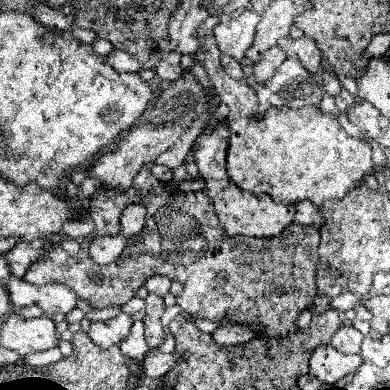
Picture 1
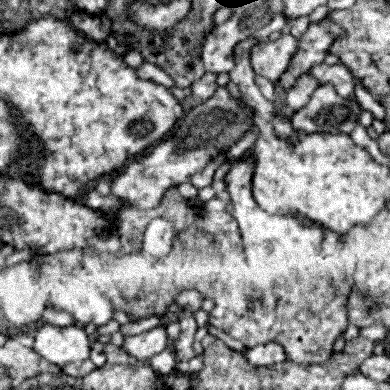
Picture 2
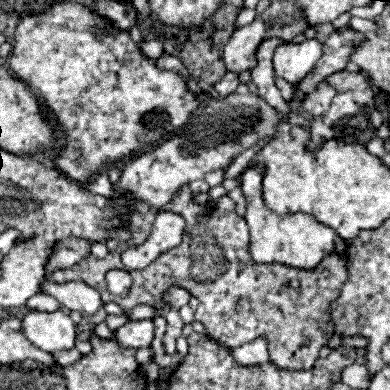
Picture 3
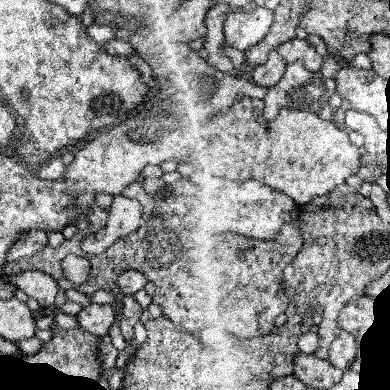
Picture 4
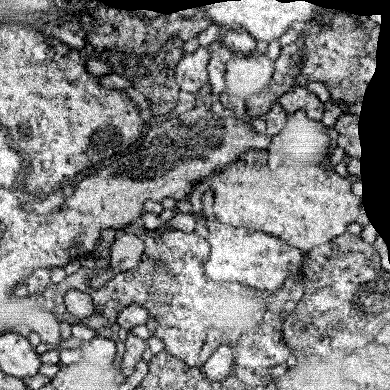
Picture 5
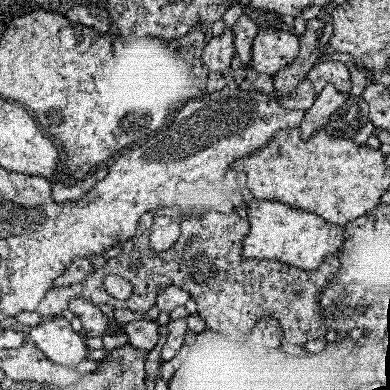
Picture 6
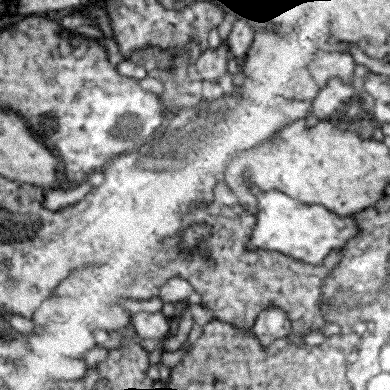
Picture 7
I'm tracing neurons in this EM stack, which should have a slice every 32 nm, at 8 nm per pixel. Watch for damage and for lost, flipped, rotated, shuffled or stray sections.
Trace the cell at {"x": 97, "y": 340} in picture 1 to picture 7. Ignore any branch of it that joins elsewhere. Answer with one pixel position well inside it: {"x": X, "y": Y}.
{"x": 150, "y": 326}

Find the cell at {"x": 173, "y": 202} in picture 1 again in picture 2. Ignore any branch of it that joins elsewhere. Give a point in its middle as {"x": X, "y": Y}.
{"x": 304, "y": 307}

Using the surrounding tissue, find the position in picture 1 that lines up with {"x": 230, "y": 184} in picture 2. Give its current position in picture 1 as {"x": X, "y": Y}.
{"x": 203, "y": 163}

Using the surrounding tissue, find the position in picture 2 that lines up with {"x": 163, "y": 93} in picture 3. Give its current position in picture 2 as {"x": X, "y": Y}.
{"x": 144, "y": 99}

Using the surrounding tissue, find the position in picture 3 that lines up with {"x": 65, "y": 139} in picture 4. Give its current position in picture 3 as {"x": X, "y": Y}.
{"x": 112, "y": 152}

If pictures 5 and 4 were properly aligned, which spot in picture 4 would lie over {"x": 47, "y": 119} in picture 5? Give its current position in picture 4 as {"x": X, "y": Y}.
{"x": 45, "y": 83}

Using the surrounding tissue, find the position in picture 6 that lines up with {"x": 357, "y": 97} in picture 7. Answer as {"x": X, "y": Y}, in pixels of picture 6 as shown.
{"x": 352, "y": 105}

